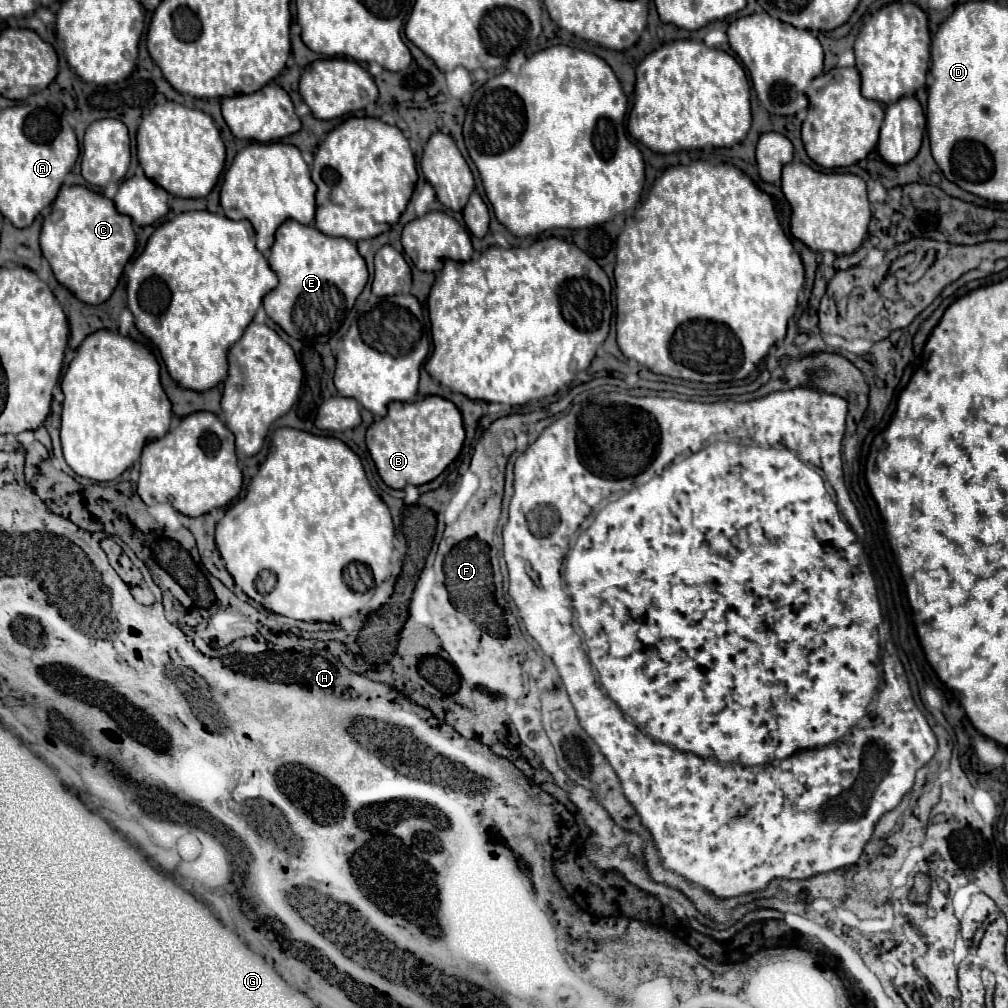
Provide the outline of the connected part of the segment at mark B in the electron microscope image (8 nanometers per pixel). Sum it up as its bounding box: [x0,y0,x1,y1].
[366,396,464,490]

